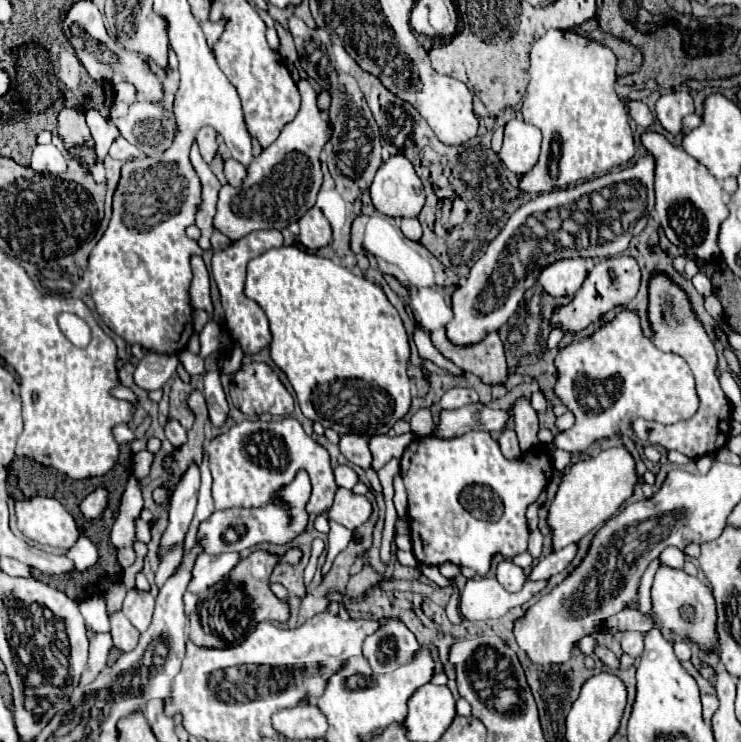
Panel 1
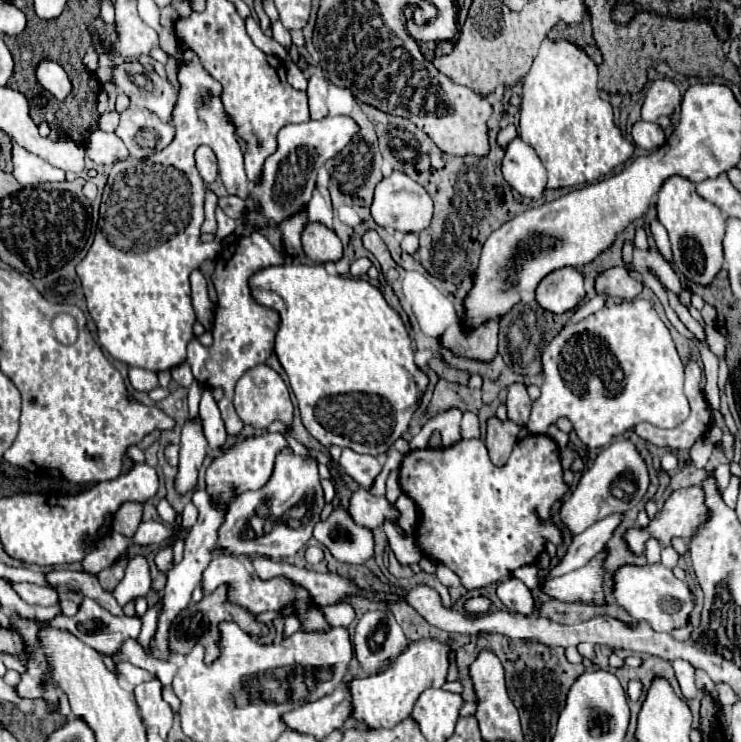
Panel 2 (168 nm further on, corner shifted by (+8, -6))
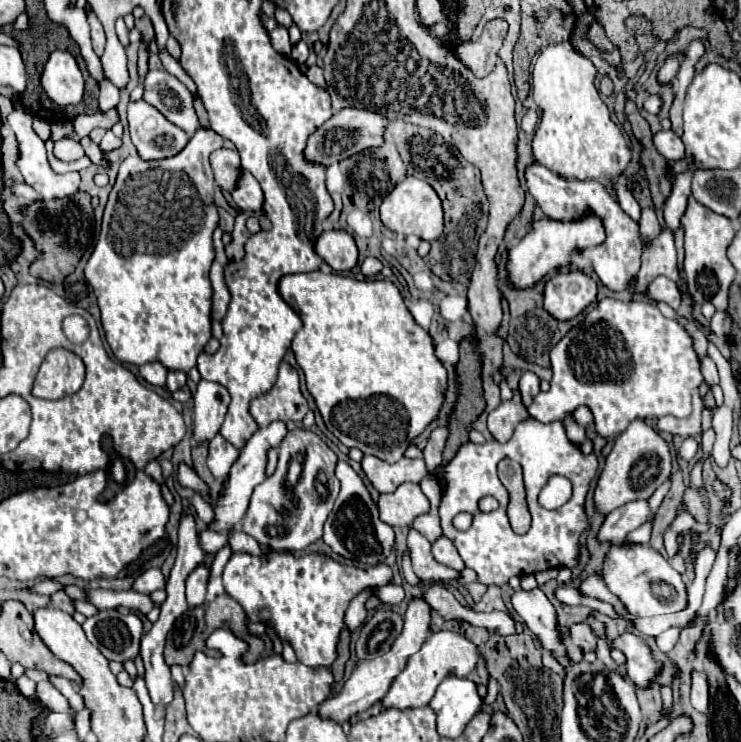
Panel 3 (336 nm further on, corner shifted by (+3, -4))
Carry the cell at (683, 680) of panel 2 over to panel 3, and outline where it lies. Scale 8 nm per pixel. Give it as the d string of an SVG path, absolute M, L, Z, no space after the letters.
M693 672L693 686L691 686L691 702L693 708L699 712L709 712L709 684L703 672Z

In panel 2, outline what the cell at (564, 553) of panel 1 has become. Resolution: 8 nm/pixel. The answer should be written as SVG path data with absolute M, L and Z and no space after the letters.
M612 514L612 516L592 524L582 534L574 536L572 544L568 546L568 550L564 552L560 562L546 574L546 580L568 574L572 570L578 570L578 568L586 566L604 548L606 540L612 536L612 532L620 524L620 520L622 520L620 514Z

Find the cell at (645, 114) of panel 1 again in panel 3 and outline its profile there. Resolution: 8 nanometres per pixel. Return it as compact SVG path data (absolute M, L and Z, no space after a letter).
M671 130L657 132L653 136L653 144L659 150L659 154L665 156L667 160L671 160L671 162L677 162L677 160L685 158L685 144L683 144L683 140Z

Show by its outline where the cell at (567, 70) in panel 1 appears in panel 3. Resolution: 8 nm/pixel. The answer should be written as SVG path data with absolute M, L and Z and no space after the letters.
M553 44L541 50L535 66L533 66L533 98L543 110L543 116L539 120L539 126L535 130L533 138L533 152L539 164L549 168L551 172L561 174L563 178L575 178L575 180L597 180L601 176L617 178L625 172L629 160L631 160L631 150L627 146L627 140L619 126L611 120L611 114L607 106L603 104L597 88L595 88L595 76L597 68L593 62L585 56L581 56L571 44Z

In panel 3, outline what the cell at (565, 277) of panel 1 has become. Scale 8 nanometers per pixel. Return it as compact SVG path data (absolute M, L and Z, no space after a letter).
M559 272L545 284L543 308L557 320L571 320L597 298L597 284L583 272Z

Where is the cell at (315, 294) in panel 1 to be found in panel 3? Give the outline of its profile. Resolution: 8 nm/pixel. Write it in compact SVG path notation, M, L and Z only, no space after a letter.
M321 270L283 276L279 292L303 320L303 328L295 334L291 348L327 430L345 446L359 448L363 454L377 456L389 464L401 460L407 444L437 418L447 392L447 370L435 356L433 338L413 320L403 294L387 280L359 282Z

